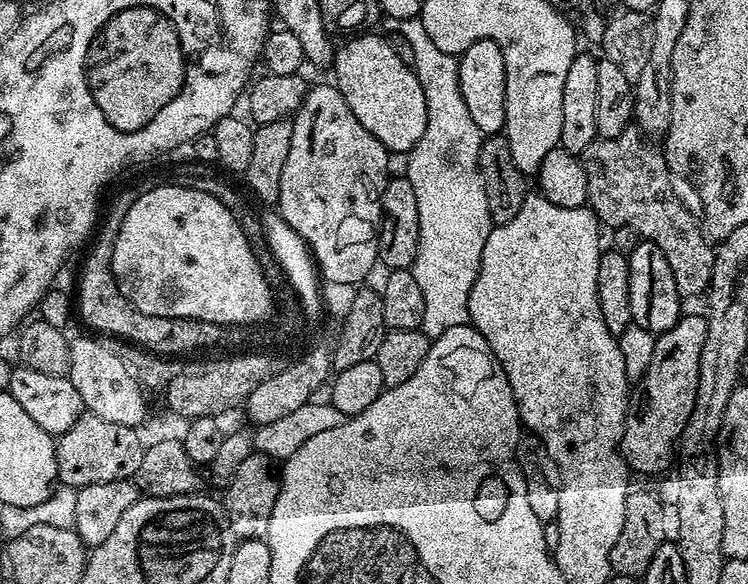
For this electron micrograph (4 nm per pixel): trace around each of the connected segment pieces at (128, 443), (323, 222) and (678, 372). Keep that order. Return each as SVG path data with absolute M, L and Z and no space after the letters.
M85 411L56 440L56 475L59 483L75 489L94 486L94 482L118 482L132 480L138 466L142 466L145 441L140 441L141 433L130 426L118 426L118 422L106 422L98 414Z
M313 83L311 87L309 87L302 106L296 111L295 117L292 120L290 154L286 154L286 166L282 166L282 190L280 191L280 199L278 201L278 211L282 218L284 218L308 244L308 249L312 253L312 259L315 260L319 275L323 277L325 281L328 279L332 284L357 283L356 285L359 285L361 282L364 282L359 282L359 280L366 279L367 276L371 274L372 267L377 267L376 238L382 219L380 199L390 179L390 173L388 173L388 159L390 159L388 149L382 146L382 142L378 142L378 138L374 138L374 134L370 134L370 130L366 130L366 126L362 126L362 122L358 122L358 118L354 118L354 110L350 110L350 106L346 106L346 98L342 98L342 94L335 86L331 83Z
M688 314L681 315L680 320L670 330L659 333L655 337L656 340L652 344L652 353L648 356L648 365L644 368L644 377L640 380L640 385L633 387L630 392L630 399L628 401L628 413L624 419L624 432L620 436L620 455L624 457L625 464L633 473L641 472L644 476L656 476L659 472L664 472L668 467L673 467L674 461L678 456L678 445L680 442L680 435L686 426L686 422L690 418L690 410L694 410L694 394L698 394L698 362L702 362L702 345L706 343L706 330L708 329L707 319L703 315L688 316Z

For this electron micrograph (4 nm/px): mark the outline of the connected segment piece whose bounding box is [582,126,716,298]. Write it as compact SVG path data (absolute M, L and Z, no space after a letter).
M630 126L622 130L618 138L609 140L597 138L593 144L586 146L582 159L586 170L587 207L599 218L601 225L609 229L631 226L633 230L638 230L641 240L654 242L654 246L658 246L658 250L666 254L666 262L670 262L670 270L674 270L674 282L678 286L681 298L703 297L708 291L710 274L714 270L716 248L706 235L701 221L697 217L695 220L691 210L676 197L676 192L672 189L674 176L668 170L663 147L645 136L639 128Z

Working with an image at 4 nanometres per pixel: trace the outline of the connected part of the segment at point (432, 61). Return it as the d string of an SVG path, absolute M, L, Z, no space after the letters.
M419 18L399 21L398 31L406 34L410 47L414 50L414 62L410 66L416 73L422 86L422 94L426 94L426 134L418 138L411 152L407 153L408 172L406 179L414 186L414 198L418 198L418 254L410 271L422 290L422 298L426 302L426 310L422 314L420 328L429 338L446 334L454 326L469 323L468 299L470 290L478 278L478 270L482 262L482 246L486 246L486 238L493 230L490 210L486 206L486 186L482 182L482 174L478 167L478 150L482 134L478 126L474 126L474 118L470 118L470 110L466 110L466 102L462 99L462 90L458 86L459 59L449 49L434 46L430 42L430 34L422 26Z

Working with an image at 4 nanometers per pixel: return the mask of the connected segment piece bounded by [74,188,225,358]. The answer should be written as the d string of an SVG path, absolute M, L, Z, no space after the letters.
M128 188L125 192L118 193L113 198L108 213L106 213L107 208L103 213L102 223L91 241L92 249L90 244L87 249L88 257L80 268L80 285L77 286L76 292L74 291L75 311L84 319L84 324L88 327L85 329L103 334L105 337L121 336L122 339L128 340L124 342L129 345L143 348L144 351L157 356L177 358L176 356L184 356L187 352L203 353L200 352L203 348L212 348L216 343L219 345L223 341L225 329L221 325L202 322L198 318L166 318L154 314L142 314L120 293L120 288L116 284L116 275L112 273L114 242L118 238L122 218L126 218L130 206L134 206L134 202L138 202L139 197L140 192L137 189Z

